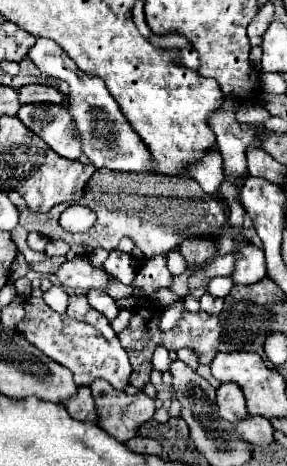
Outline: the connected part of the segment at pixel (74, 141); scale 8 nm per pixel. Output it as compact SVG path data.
M22 104L18 118L56 154L68 160L80 158L82 146L76 134L76 124L64 104Z

